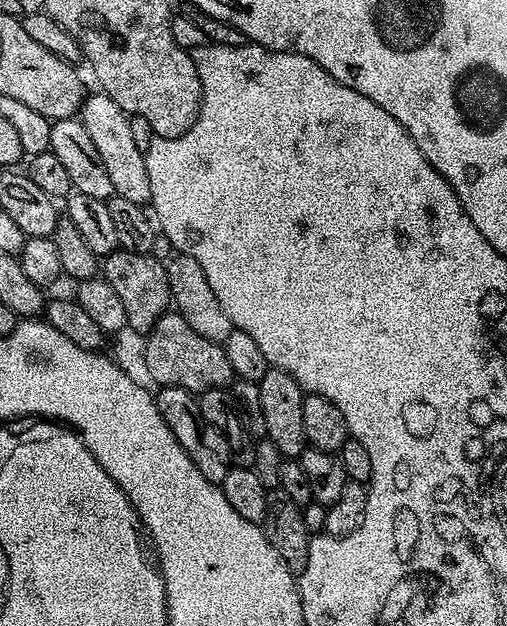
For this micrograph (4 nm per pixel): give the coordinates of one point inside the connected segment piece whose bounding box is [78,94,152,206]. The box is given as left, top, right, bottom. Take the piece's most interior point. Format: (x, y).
(108, 125)

